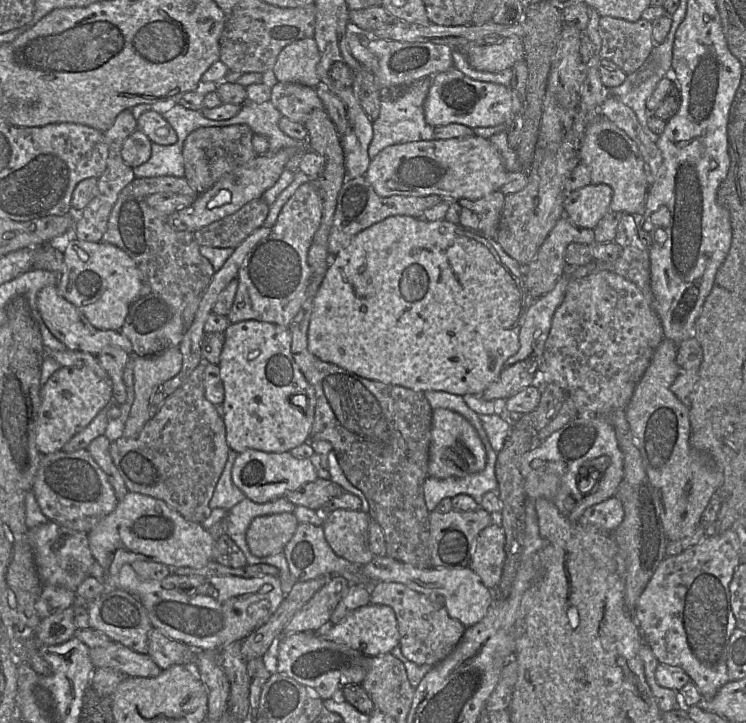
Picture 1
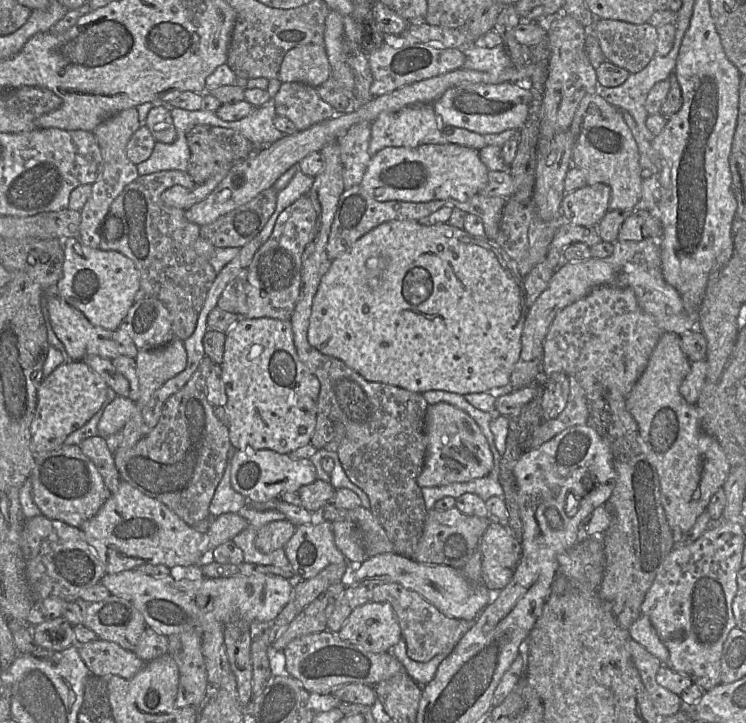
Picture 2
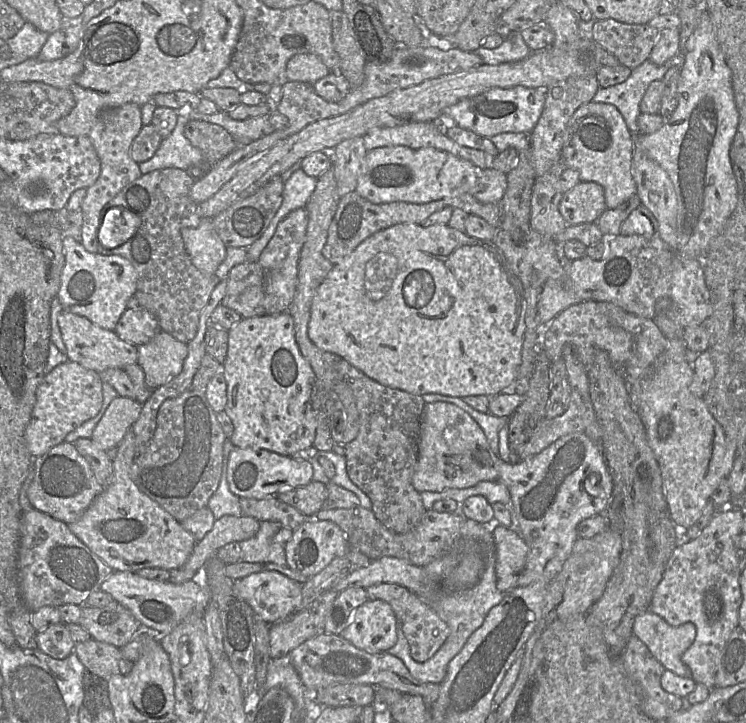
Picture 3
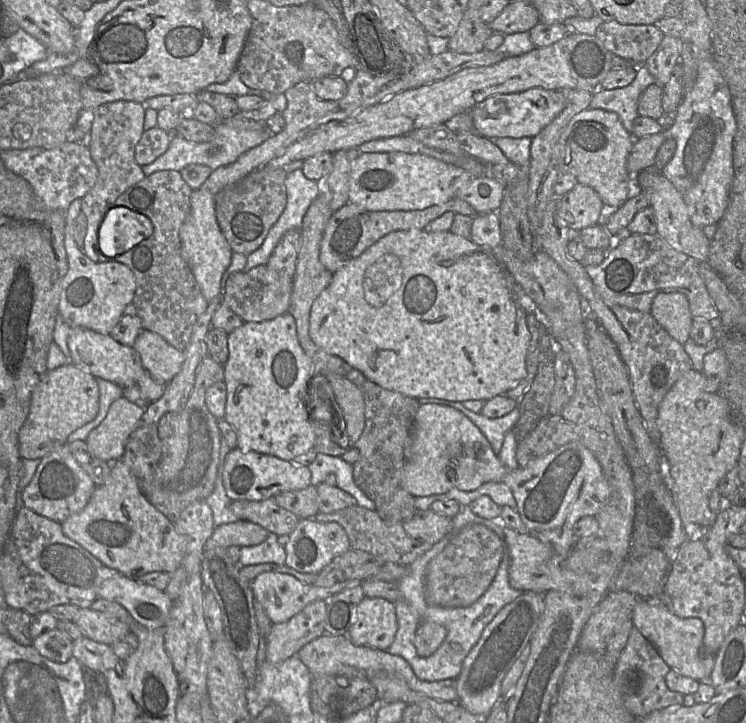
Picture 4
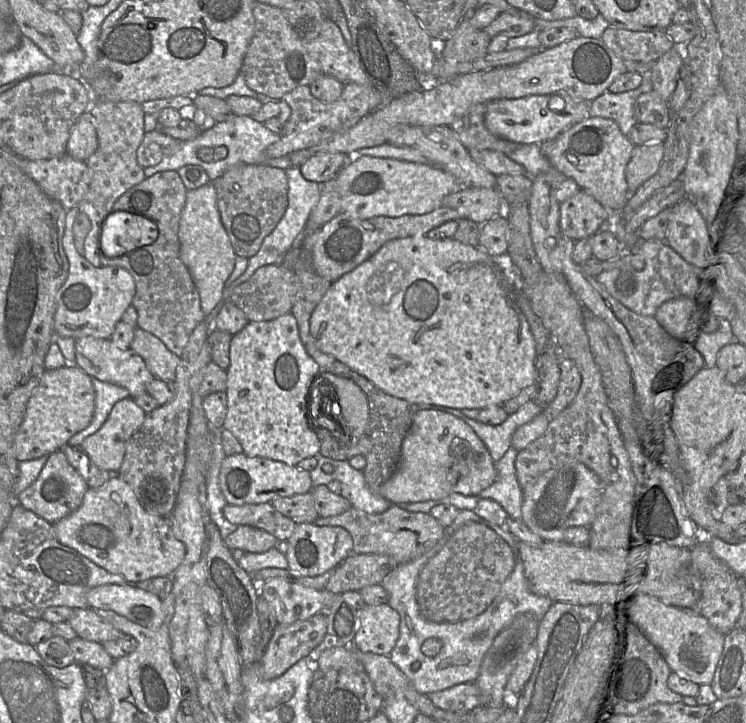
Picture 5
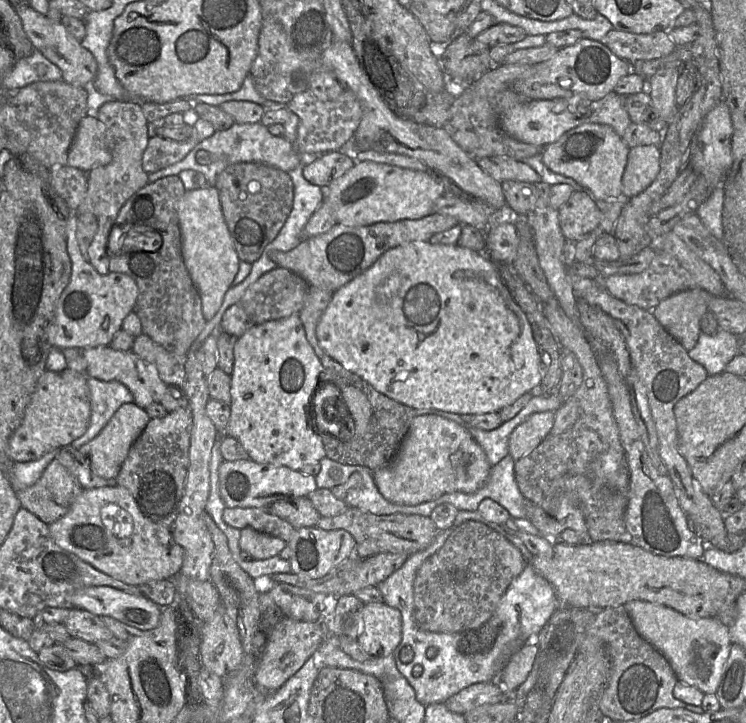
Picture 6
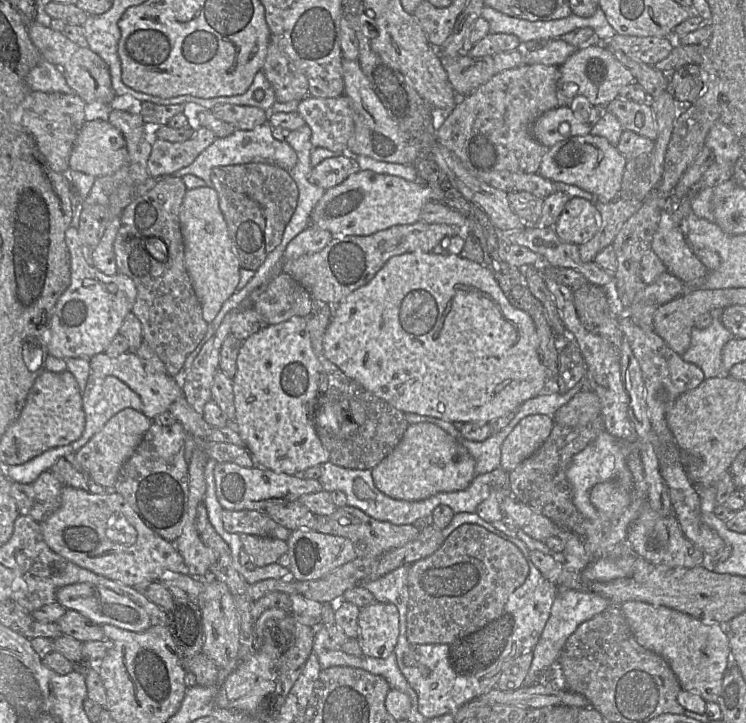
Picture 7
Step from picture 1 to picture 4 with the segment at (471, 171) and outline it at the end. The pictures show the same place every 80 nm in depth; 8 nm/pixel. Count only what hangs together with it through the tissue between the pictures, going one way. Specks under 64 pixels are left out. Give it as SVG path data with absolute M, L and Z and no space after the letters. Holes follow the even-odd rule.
M388 152L388 153L360 153L351 163L349 181L348 181L348 202L356 204L363 209L369 211L412 211L423 210L430 206L439 205L447 202L451 198L456 197L456 193L467 186L472 177L461 167L454 164L445 163L433 157L423 154L408 154L403 152Z

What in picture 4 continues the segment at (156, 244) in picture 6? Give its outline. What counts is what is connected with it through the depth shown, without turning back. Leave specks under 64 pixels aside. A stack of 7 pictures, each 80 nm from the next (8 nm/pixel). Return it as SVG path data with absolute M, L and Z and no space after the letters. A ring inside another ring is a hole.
M126 207L110 208L99 228L99 250L107 257L120 255L150 237L153 231L148 217Z

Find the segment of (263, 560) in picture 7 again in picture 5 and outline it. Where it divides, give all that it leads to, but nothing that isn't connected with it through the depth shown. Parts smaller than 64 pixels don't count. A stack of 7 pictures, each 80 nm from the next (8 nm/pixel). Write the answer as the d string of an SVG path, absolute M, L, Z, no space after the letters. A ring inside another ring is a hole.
M239 525L224 538L229 549L240 549L244 552L263 553L275 547L277 538L270 533L247 525Z

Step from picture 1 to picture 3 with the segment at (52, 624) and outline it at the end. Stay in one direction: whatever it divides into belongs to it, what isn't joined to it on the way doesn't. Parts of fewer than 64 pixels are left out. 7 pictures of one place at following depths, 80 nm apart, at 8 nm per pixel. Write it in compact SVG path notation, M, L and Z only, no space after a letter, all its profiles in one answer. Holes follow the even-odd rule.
M60 622L36 633L38 649L54 659L64 659L74 652L76 642L66 624Z

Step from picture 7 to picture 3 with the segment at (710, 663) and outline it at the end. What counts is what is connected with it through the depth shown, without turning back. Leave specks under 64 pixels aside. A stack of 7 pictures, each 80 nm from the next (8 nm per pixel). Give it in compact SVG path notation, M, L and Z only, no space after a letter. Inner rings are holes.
M648 609L636 616L633 634L648 647L665 669L681 677L691 677L682 655L695 640L696 627L693 623L671 626Z

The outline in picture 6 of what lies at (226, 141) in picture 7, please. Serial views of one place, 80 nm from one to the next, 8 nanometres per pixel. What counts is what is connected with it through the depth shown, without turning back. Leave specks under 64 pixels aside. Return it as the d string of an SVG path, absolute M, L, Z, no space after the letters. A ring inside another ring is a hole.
M235 122L227 130L215 131L213 135L198 143L180 162L150 173L148 177L149 182L154 182L157 179L178 175L182 170L190 169L202 173L206 178L207 184L214 186L217 175L220 172L227 166L240 162L261 162L288 172L299 165L300 155L290 141L284 138L284 136L277 137L272 135L268 127L261 122L245 124ZM200 150L209 151L212 154L210 164L202 165L197 162L196 155Z

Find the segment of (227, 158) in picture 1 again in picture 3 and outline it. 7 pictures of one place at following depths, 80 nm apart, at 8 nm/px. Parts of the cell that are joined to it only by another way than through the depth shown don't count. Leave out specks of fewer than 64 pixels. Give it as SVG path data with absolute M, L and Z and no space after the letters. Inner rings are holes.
M189 121L184 134L187 140L201 151L203 163L209 166L209 170L239 146L238 140L228 131L204 121Z

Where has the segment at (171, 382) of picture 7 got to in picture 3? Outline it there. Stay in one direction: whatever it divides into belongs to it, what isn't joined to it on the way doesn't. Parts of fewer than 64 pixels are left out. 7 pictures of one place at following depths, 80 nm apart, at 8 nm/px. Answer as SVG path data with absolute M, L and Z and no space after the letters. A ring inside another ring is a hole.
M62 310L59 314L58 324L66 347L67 357L72 362L76 362L97 373L110 368L123 369L128 364L137 363L137 346L121 340L114 330L105 330L86 317L67 310Z

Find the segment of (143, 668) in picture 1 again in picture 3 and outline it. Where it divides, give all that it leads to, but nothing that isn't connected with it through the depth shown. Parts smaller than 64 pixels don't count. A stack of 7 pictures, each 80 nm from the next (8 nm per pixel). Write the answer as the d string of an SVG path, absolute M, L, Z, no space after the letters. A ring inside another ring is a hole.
M92 638L76 643L74 653L86 670L107 679L113 674L127 675L134 664L124 659L118 647Z

